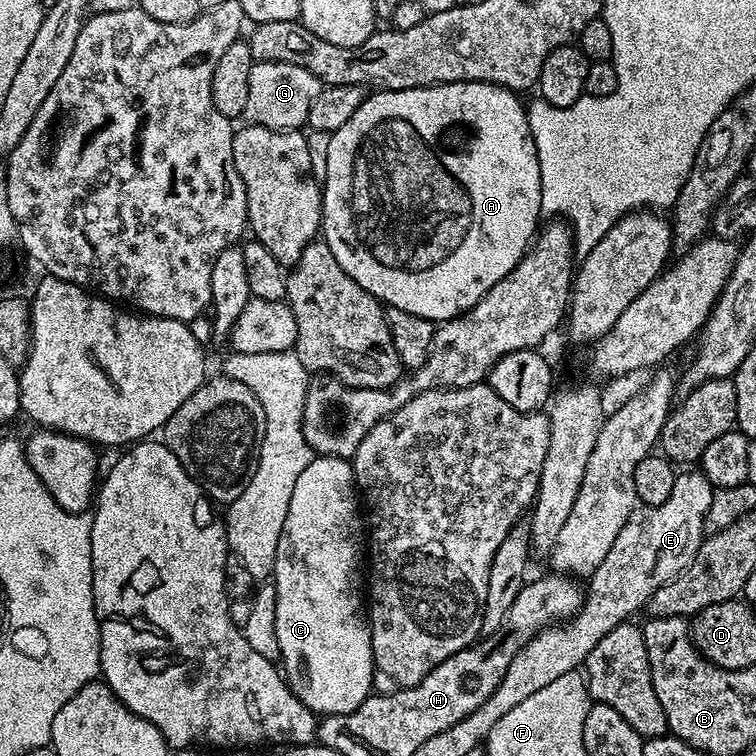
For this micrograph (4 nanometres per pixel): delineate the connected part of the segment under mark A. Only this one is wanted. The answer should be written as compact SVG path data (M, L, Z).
M473 80L431 84L429 88L393 92L376 90L365 95L362 106L358 106L358 110L354 110L354 114L346 118L345 124L338 131L327 137L328 149L324 152L322 240L324 236L335 264L342 266L342 270L350 274L350 278L354 278L358 286L362 286L362 290L375 296L388 308L406 310L406 314L418 314L418 318L433 322L453 320L460 313L470 311L495 284L502 282L502 278L506 278L506 274L514 270L514 266L518 266L518 262L533 243L542 220L542 180L538 154L528 125L528 113L522 100L520 104L520 99L511 88Z

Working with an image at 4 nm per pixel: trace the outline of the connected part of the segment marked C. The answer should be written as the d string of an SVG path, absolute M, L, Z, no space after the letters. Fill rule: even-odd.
M313 455L310 466L302 470L294 485L294 494L290 494L290 510L282 526L282 538L278 538L272 576L276 585L274 630L282 672L292 693L321 717L350 714L358 710L373 691L372 629L365 613L364 616L360 613L360 607L366 604L362 584L360 588L360 547L366 544L366 528L360 525L360 508L351 459Z

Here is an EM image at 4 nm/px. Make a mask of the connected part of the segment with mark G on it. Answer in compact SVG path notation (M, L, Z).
M255 61L250 70L250 91L243 119L275 132L300 130L308 123L310 106L321 90L320 79L302 66L290 62Z

